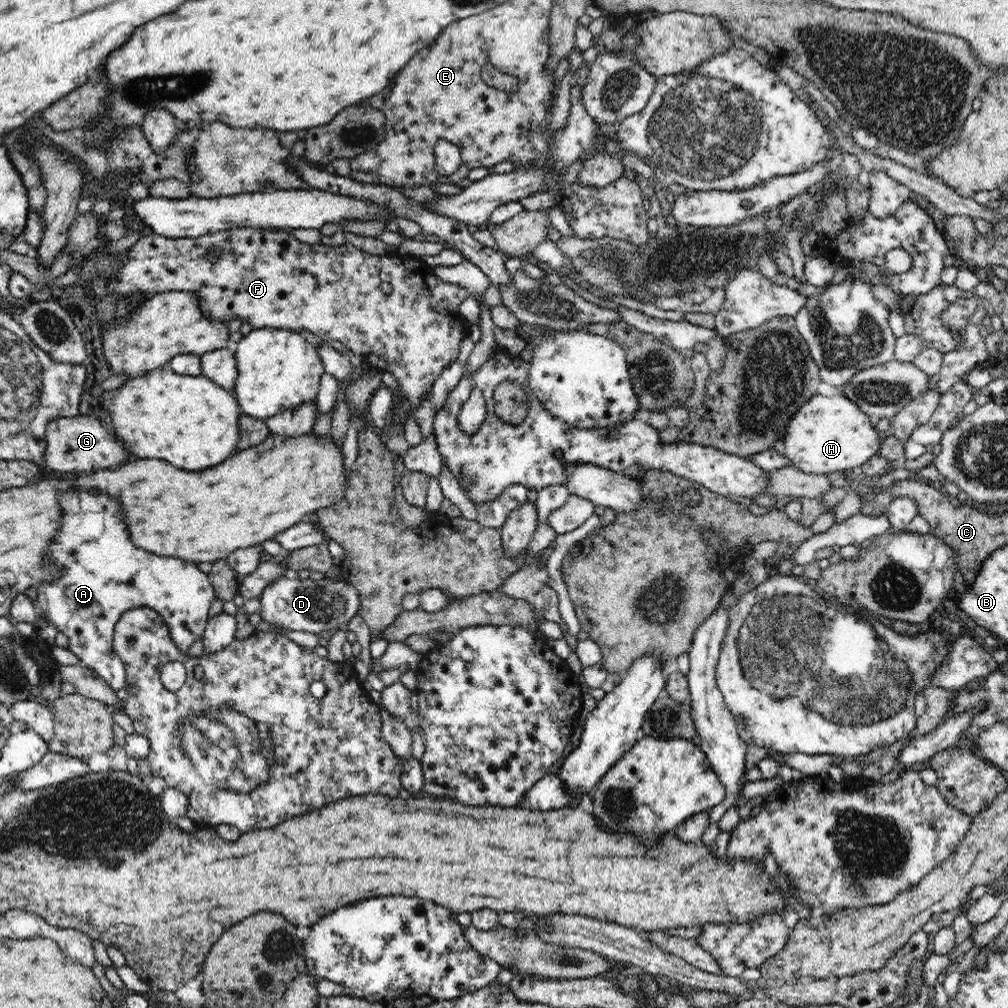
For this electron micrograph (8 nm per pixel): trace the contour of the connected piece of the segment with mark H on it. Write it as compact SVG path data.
M816 393L787 420L783 433L770 450L776 450L789 465L806 474L841 473L864 464L879 451L880 439L873 429L874 422L851 400L842 395L823 396Z

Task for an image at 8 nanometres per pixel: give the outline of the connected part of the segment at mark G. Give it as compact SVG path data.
M88 415L62 417L48 422L46 428L46 454L44 459L48 468L64 473L93 473L100 470L113 469L118 464L128 462L128 452L124 446L98 422Z

